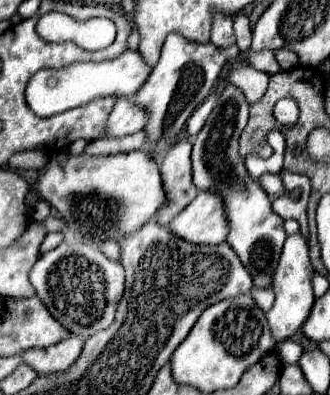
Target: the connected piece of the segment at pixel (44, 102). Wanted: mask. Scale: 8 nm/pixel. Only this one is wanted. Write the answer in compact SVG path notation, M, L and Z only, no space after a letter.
M126 51L122 53L122 57L116 57L112 61L74 63L58 71L44 69L30 79L28 89L26 89L26 101L28 101L28 107L38 115L56 115L56 113L86 105L88 101L98 99L98 97L134 95L146 83L150 69L152 67L146 65L146 61L142 61L138 51Z

